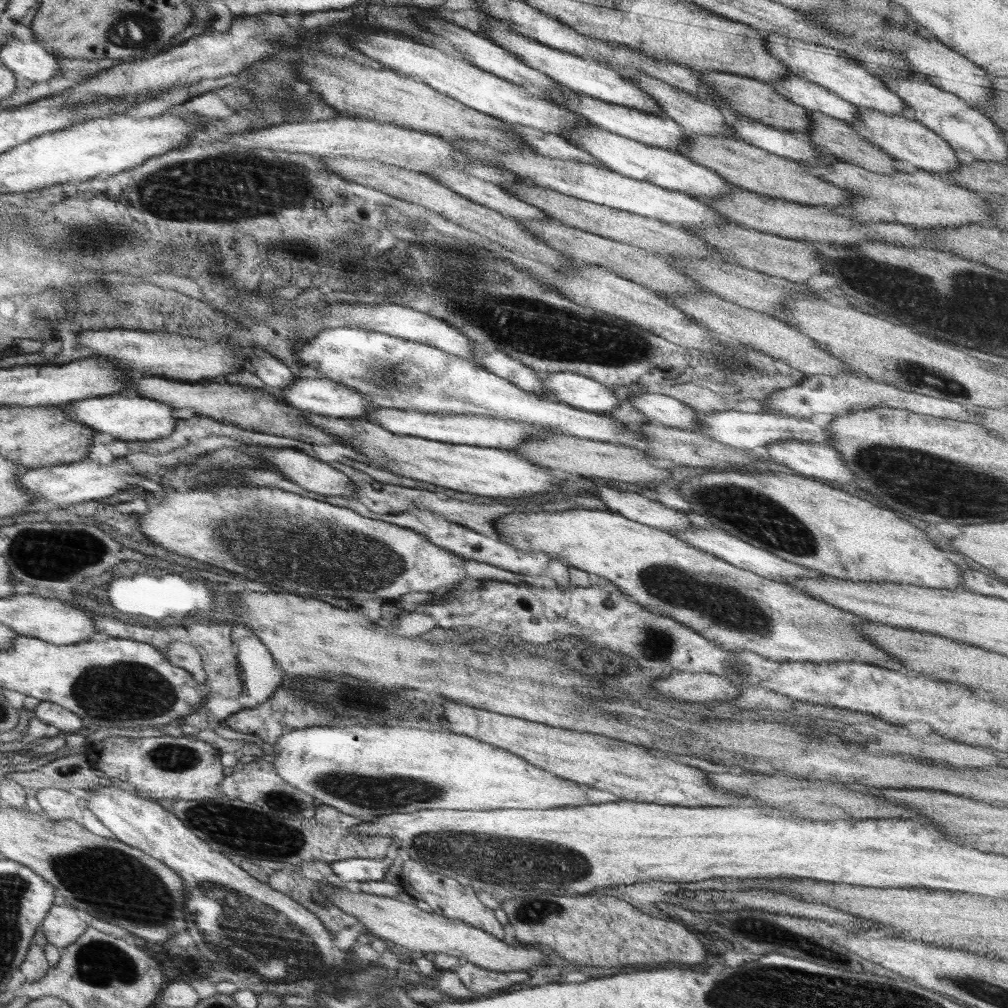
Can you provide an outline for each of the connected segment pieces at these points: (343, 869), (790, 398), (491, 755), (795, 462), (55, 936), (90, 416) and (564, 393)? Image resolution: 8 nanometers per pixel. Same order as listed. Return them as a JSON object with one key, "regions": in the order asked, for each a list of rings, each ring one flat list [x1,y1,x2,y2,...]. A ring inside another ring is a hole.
{"regions":[[[389,857,374,858,347,858,346,860,337,860,330,862,332,868,338,878,343,881,360,881,360,880,384,880,386,873,393,860]],[[828,375,805,376,802,382,796,386,776,390,762,403,761,412,810,419,813,414,830,413,838,416,839,414,848,413,853,404,860,404,863,407,867,404,868,406,904,409,916,414,926,414,947,419,962,419,968,416,968,408,948,399,904,392,895,386,875,382,863,376,840,376,840,378,834,378,834,376]],[[314,726,314,728,304,728,291,731,281,737,273,745,274,770,280,778,283,778,288,784,307,792,312,798,320,800,322,805,326,804,332,808,338,809,340,812,349,814,350,816,358,816,366,821,373,821,381,816,391,814,406,814,422,808,442,808,442,810,490,810,490,808,520,808,520,809,547,809,562,806,582,806,582,804,593,804,588,802,586,794,596,792,586,784,579,784,567,778,556,776,553,772,542,770,533,764,528,764,523,758,516,756,513,752,508,752,504,748,498,748,493,744,464,736,463,734,454,734,444,730,414,730,414,728,390,728,390,726,350,726,350,728,326,728,326,726]],[[798,439,779,440,765,445,766,454,780,468,792,468,804,476,822,476,828,480,854,482,841,459,839,452,831,445]],[[55,904,42,923,42,932,47,942,62,950,78,940,88,925,76,915,76,908,71,905]],[[99,396,92,399,69,401,63,408,70,419,88,424,98,433,106,432,120,440,156,440,156,438,168,436,172,434,178,420,172,416,172,411,175,409,173,405,138,396,134,398]],[[547,372,545,396,576,408,604,413,618,406,618,399,606,386,573,372]]]}

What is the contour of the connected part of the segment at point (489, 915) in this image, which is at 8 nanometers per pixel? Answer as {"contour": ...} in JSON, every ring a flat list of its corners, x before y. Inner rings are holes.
{"contour":[[411,858,404,861,400,880,398,881,403,892,408,896,412,896,415,900,424,900,426,904,432,907,434,913,474,925,476,928,481,928,484,932,489,932,492,936,503,940,505,936,504,927,500,925,500,922,494,916,494,911,476,897,475,886,462,885,456,881,455,876,430,872]]}

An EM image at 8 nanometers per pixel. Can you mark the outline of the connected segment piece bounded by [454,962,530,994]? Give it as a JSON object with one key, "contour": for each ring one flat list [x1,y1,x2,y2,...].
{"contour":[[472,962,459,966,454,972,460,977,464,986,469,986,472,991,480,994,500,992,530,978,526,972,493,971]]}

